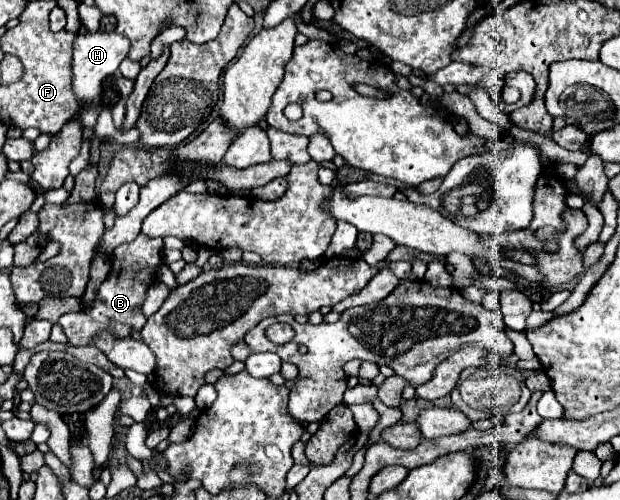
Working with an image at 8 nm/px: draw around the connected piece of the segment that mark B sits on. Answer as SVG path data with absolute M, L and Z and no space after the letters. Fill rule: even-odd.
M143 233L135 237L131 243L123 243L115 249L117 253L111 259L111 271L107 279L99 287L99 297L93 301L93 313L67 313L59 319L65 335L71 345L93 345L93 339L101 331L113 331L119 339L129 339L133 331L141 331L145 325L143 301L147 297L147 289L155 281L155 273L163 263L163 239L151 239Z

